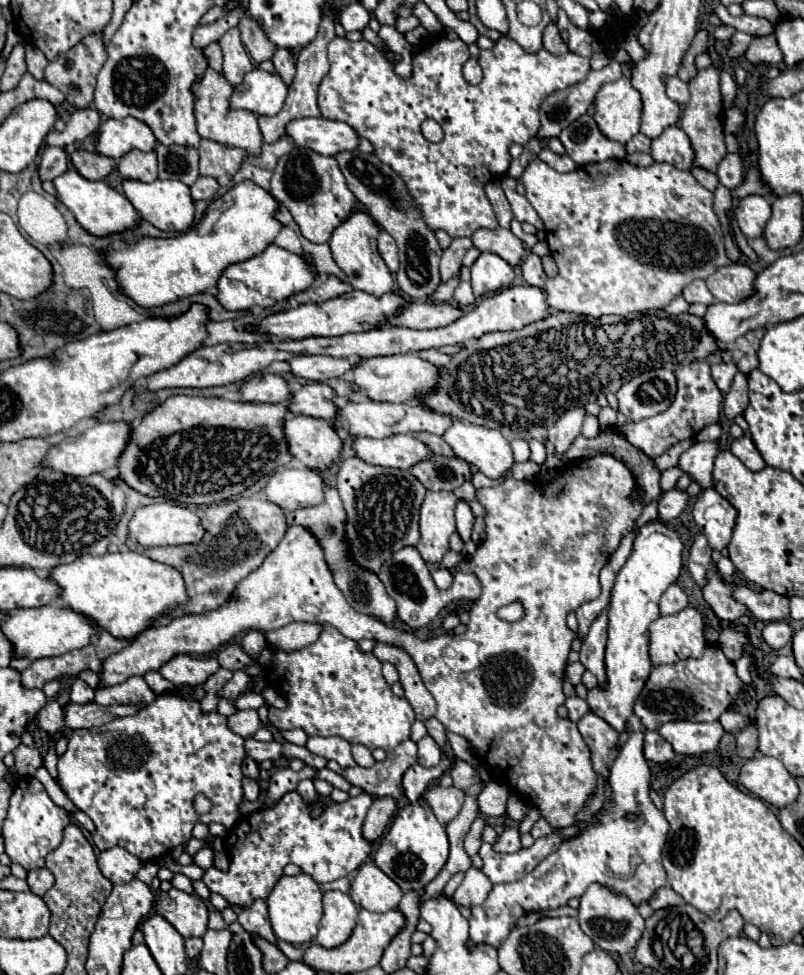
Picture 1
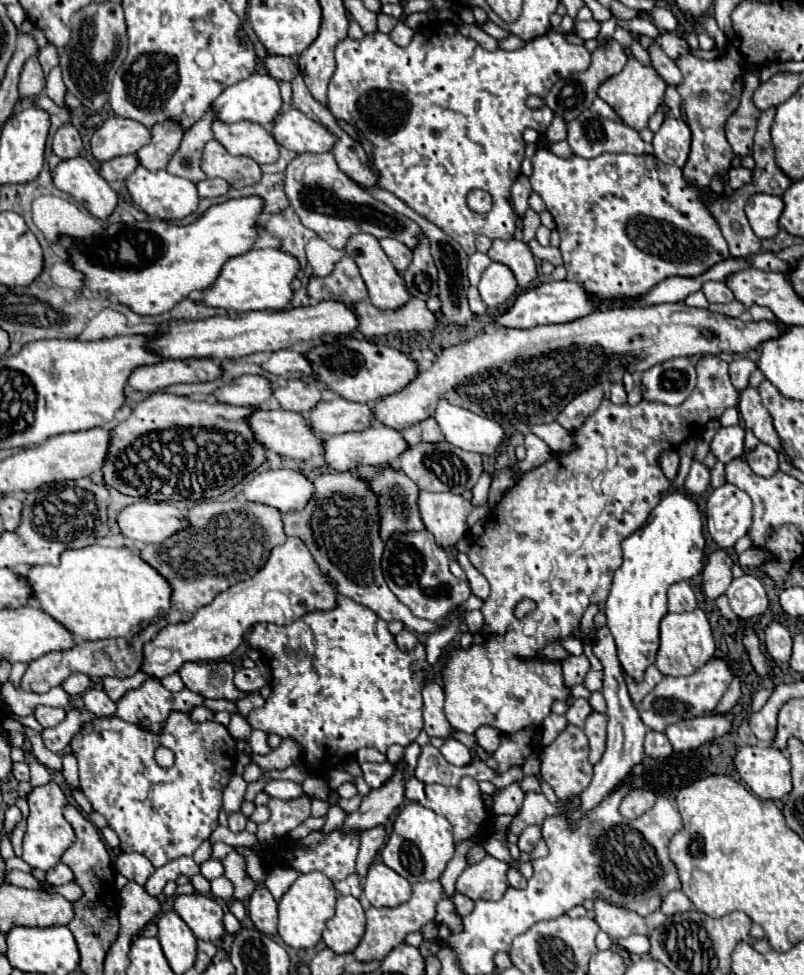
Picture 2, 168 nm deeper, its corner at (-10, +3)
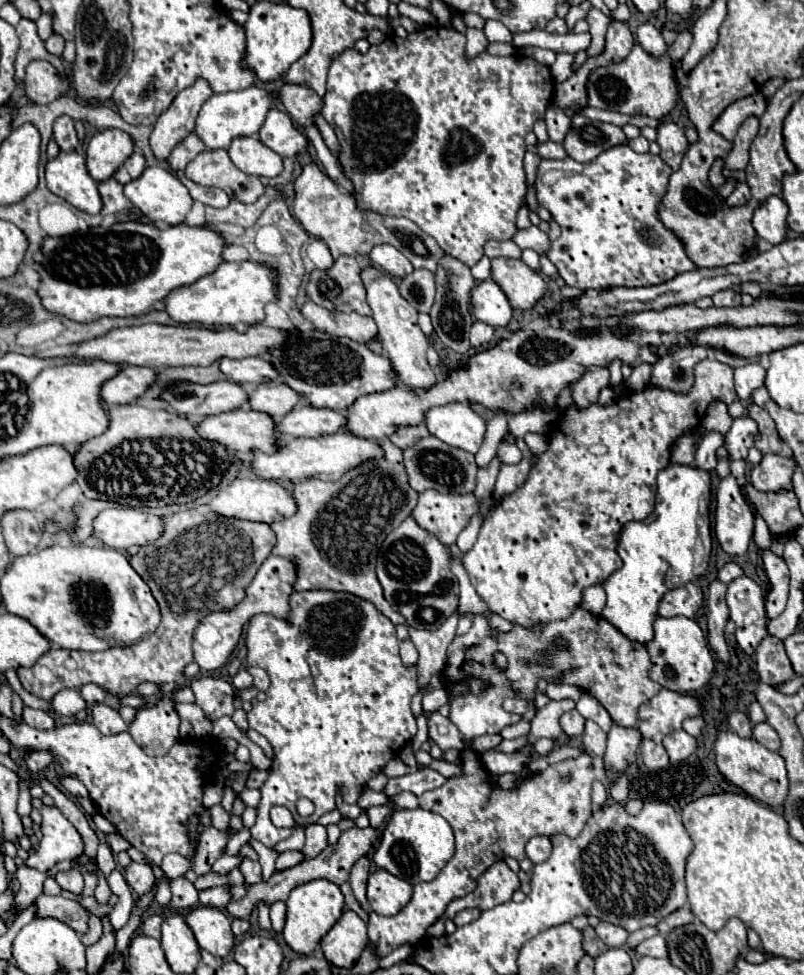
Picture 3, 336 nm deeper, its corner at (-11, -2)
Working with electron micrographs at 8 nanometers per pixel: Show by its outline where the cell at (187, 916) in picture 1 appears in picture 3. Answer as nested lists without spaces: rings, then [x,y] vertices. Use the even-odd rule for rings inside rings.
[[[197,906],[187,914],[185,922],[193,930],[199,948],[215,954],[217,958],[225,958],[231,952],[235,938],[231,932],[231,922],[221,910]]]

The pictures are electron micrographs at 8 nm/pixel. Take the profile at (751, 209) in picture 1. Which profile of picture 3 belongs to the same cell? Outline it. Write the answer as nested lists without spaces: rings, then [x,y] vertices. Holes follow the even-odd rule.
[[[769,196],[763,204],[755,208],[753,214],[753,228],[759,238],[767,240],[769,244],[779,244],[785,240],[785,218],[787,218],[787,204],[779,196]]]

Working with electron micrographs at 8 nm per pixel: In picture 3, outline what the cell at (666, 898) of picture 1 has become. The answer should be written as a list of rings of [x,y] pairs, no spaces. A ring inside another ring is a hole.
[[[683,906],[683,908],[671,912],[667,918],[663,918],[663,920],[657,924],[657,928],[659,928],[661,934],[667,934],[667,932],[673,930],[675,926],[683,926],[683,924],[689,924],[689,922],[693,922],[693,920],[695,920],[693,912],[691,912],[687,906]]]

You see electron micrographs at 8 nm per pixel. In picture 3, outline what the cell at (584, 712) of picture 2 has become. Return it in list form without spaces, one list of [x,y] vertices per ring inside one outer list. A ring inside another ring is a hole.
[[[569,710],[561,716],[561,728],[567,736],[581,736],[585,730],[585,718],[577,710]]]

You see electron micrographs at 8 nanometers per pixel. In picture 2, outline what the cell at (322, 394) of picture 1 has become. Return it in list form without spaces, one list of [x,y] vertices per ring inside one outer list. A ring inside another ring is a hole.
[[[288,381],[284,387],[274,387],[272,395],[278,399],[282,409],[296,413],[306,413],[320,401],[320,389],[304,385],[302,381]]]

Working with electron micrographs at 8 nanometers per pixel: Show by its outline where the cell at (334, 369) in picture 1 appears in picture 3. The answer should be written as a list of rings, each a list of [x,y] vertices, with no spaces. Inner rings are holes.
[[[221,358],[219,364],[227,380],[237,382],[237,384],[281,380],[281,374],[275,370],[275,366],[263,358],[243,358],[243,360]]]

